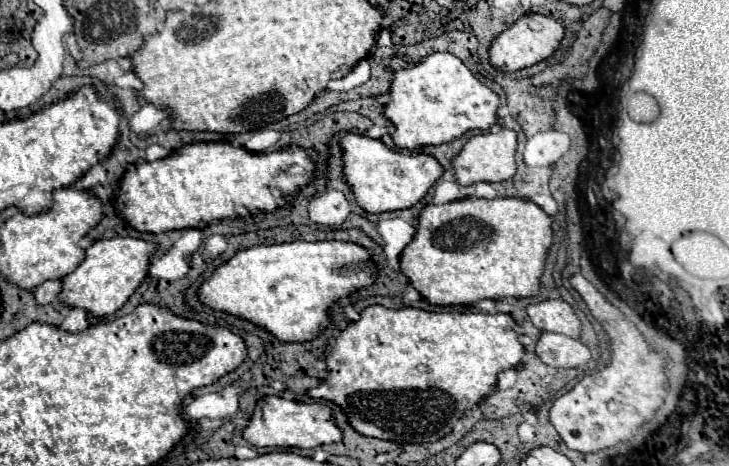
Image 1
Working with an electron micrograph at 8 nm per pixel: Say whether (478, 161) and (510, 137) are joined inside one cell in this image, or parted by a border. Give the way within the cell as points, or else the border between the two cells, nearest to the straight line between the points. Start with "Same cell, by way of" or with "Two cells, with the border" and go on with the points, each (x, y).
Same cell, by way of (493, 144)

